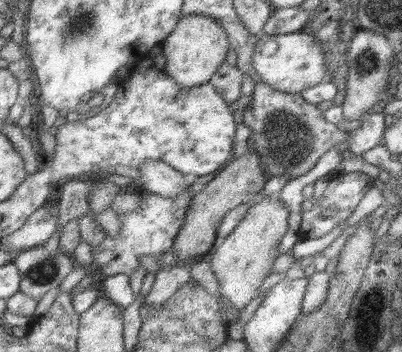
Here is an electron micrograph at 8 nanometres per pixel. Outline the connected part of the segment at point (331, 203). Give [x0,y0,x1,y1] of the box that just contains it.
[300,173,374,239]

